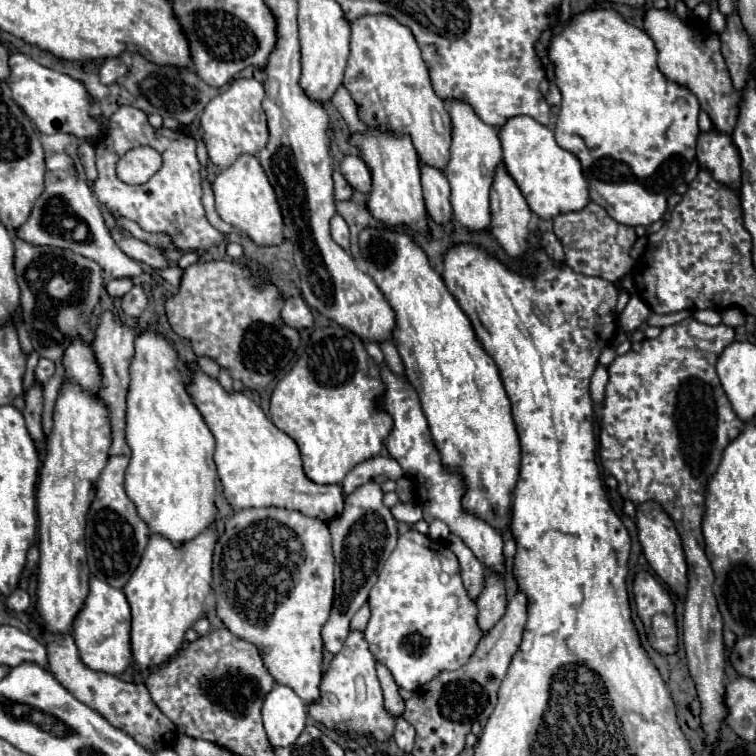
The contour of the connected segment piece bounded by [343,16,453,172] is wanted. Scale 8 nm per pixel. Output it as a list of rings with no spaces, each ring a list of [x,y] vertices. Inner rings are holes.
[[[365,16],[351,24],[351,54],[343,86],[357,102],[359,120],[367,126],[409,136],[423,164],[445,172],[453,124],[445,102],[433,92],[421,50],[409,28],[389,16]]]

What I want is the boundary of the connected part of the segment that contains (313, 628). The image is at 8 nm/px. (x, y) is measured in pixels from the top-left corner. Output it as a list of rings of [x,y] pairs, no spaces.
[[[247,508],[233,514],[215,546],[217,616],[235,636],[255,644],[275,682],[293,688],[305,704],[315,702],[319,694],[321,628],[335,596],[333,566],[327,524],[281,508]]]

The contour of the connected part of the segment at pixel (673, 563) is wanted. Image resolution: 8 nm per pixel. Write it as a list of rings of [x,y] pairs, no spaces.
[[[645,502],[637,508],[637,528],[639,528],[639,540],[643,546],[643,554],[649,562],[649,566],[671,588],[671,592],[677,594],[679,600],[685,600],[685,596],[687,596],[687,562],[685,562],[679,532],[675,530],[671,518],[665,514],[665,510],[657,502]]]

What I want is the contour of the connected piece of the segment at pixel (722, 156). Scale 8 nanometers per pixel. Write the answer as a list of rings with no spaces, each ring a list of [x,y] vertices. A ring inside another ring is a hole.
[[[699,134],[697,140],[697,162],[701,168],[709,170],[717,182],[731,190],[741,188],[741,164],[731,136],[717,134]]]

